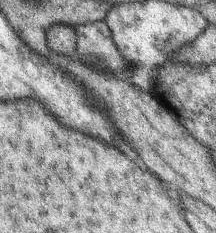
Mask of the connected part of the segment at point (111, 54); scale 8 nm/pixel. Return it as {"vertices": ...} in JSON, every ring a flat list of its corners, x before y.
{"vertices":[[105,19,79,25,76,27,76,33,78,33,78,47,76,48,79,60,86,60,89,64,98,64,99,68,122,76,131,68,120,55,117,45,114,45]]}

